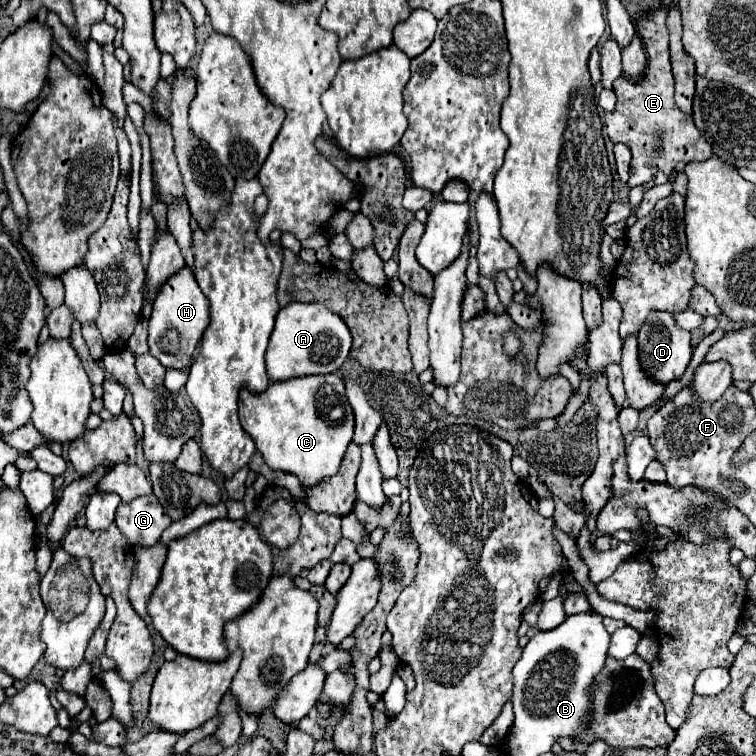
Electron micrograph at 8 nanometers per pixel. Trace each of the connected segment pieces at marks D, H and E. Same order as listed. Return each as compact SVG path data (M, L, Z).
M650 312L648 320L638 332L638 344L640 344L640 364L648 372L652 380L658 382L672 382L680 378L690 364L692 358L692 344L690 344L690 332L676 326L674 314L670 312Z
M184 266L178 272L174 272L160 288L154 300L154 310L150 316L148 326L148 346L150 354L160 360L164 368L182 370L192 362L192 354L196 350L196 344L200 342L210 316L208 316L208 298L200 290L194 272Z
M658 8L650 14L644 14L636 20L638 36L646 48L648 64L644 68L642 78L616 78L614 80L614 94L616 94L616 108L604 114L606 134L612 142L622 142L632 152L630 164L630 180L628 186L642 186L650 182L656 172L672 174L678 162L692 162L692 160L708 160L712 156L712 146L696 132L692 116L684 114L674 102L674 78L670 68L670 54L668 54L668 30L666 30L666 10Z

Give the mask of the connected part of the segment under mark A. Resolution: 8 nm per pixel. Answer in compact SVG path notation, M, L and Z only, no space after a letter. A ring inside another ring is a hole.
M290 302L280 308L266 350L266 368L272 382L308 374L338 372L350 354L352 336L346 322L320 302Z

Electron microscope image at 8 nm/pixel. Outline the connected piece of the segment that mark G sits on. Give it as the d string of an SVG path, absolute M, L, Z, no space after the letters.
M138 496L128 504L120 504L116 510L116 524L130 540L130 544L154 546L162 532L172 524L172 520L164 514L156 496Z

